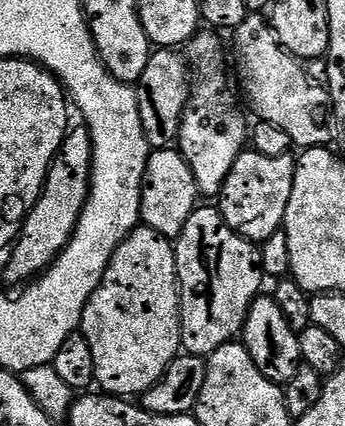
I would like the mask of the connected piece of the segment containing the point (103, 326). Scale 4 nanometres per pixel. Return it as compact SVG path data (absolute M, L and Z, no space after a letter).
M145 224L127 236L120 248L116 248L100 288L96 288L84 308L80 333L88 340L88 348L92 348L92 360L96 360L95 383L107 395L137 399L166 375L167 368L182 350L182 303L171 239Z

